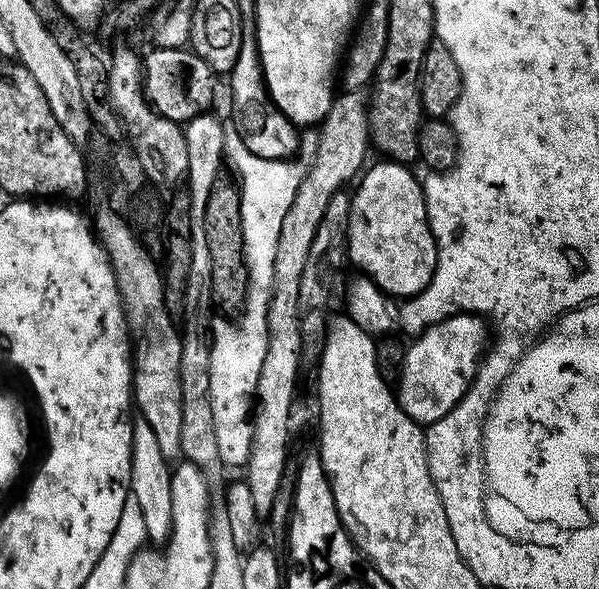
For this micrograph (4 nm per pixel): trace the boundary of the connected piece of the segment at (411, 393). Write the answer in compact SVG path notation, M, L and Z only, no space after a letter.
M454 313L430 325L414 341L401 361L401 382L395 385L395 396L403 412L418 425L428 427L463 399L487 349L487 321L475 313Z

